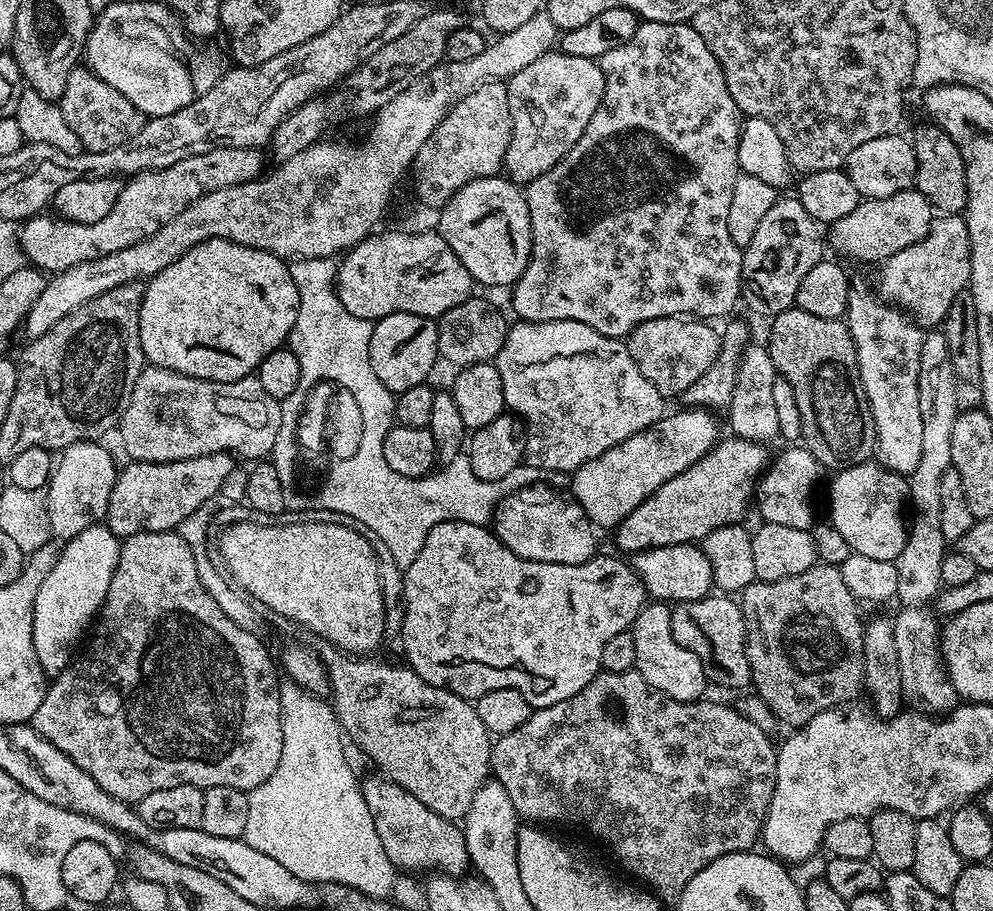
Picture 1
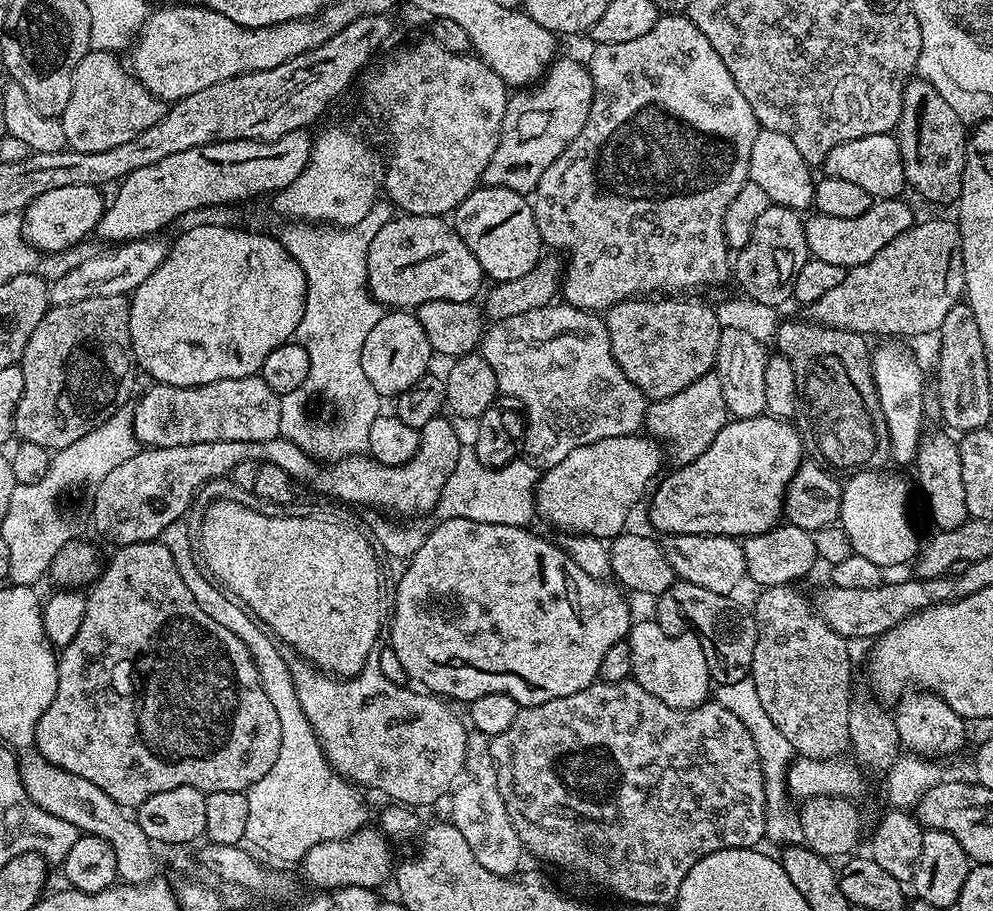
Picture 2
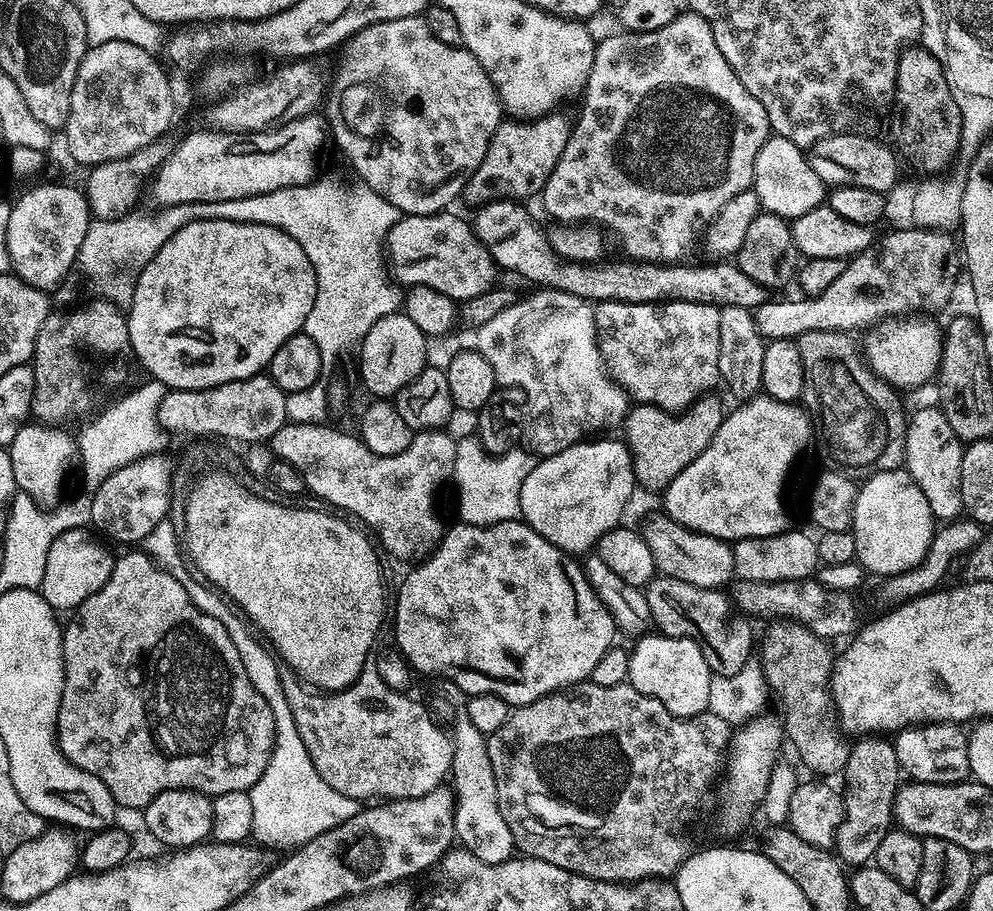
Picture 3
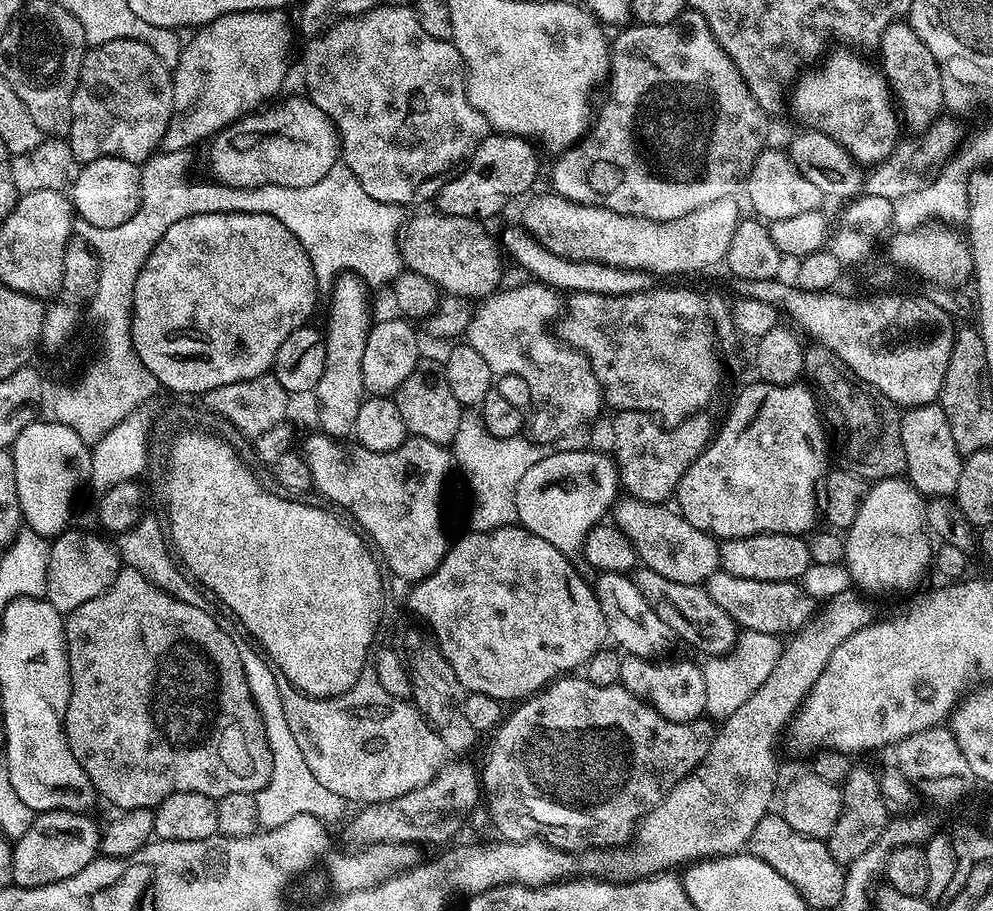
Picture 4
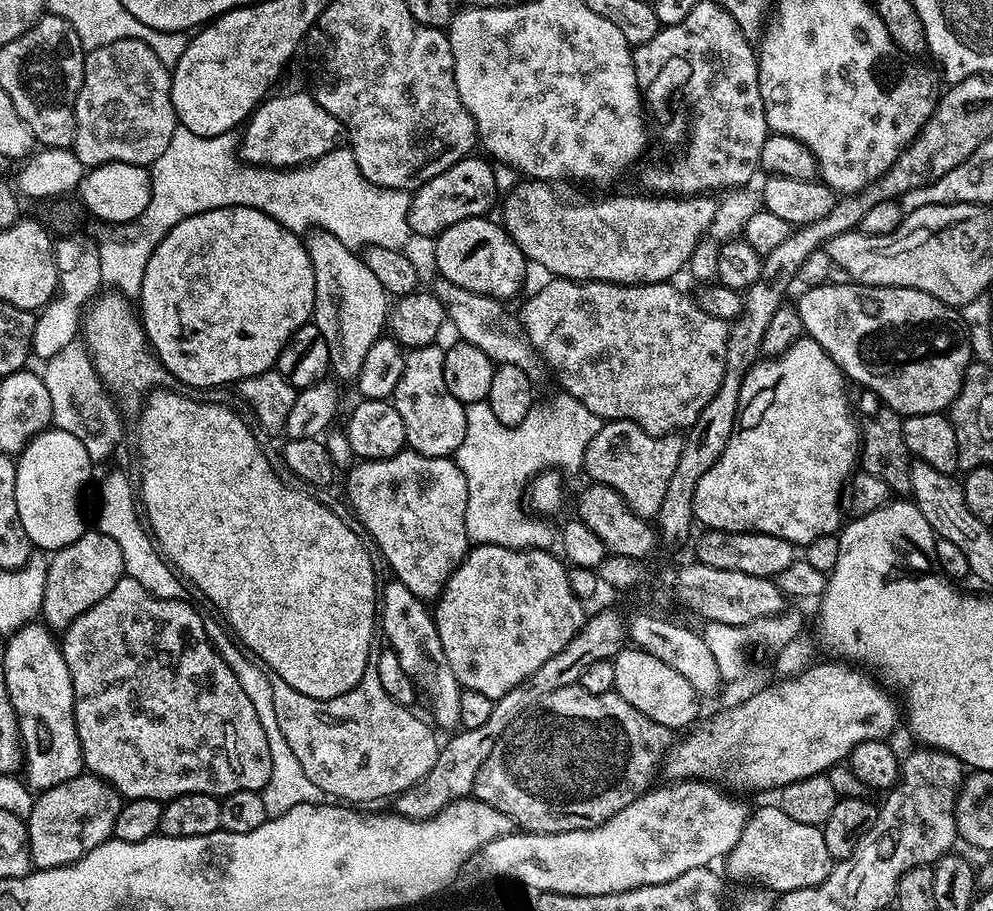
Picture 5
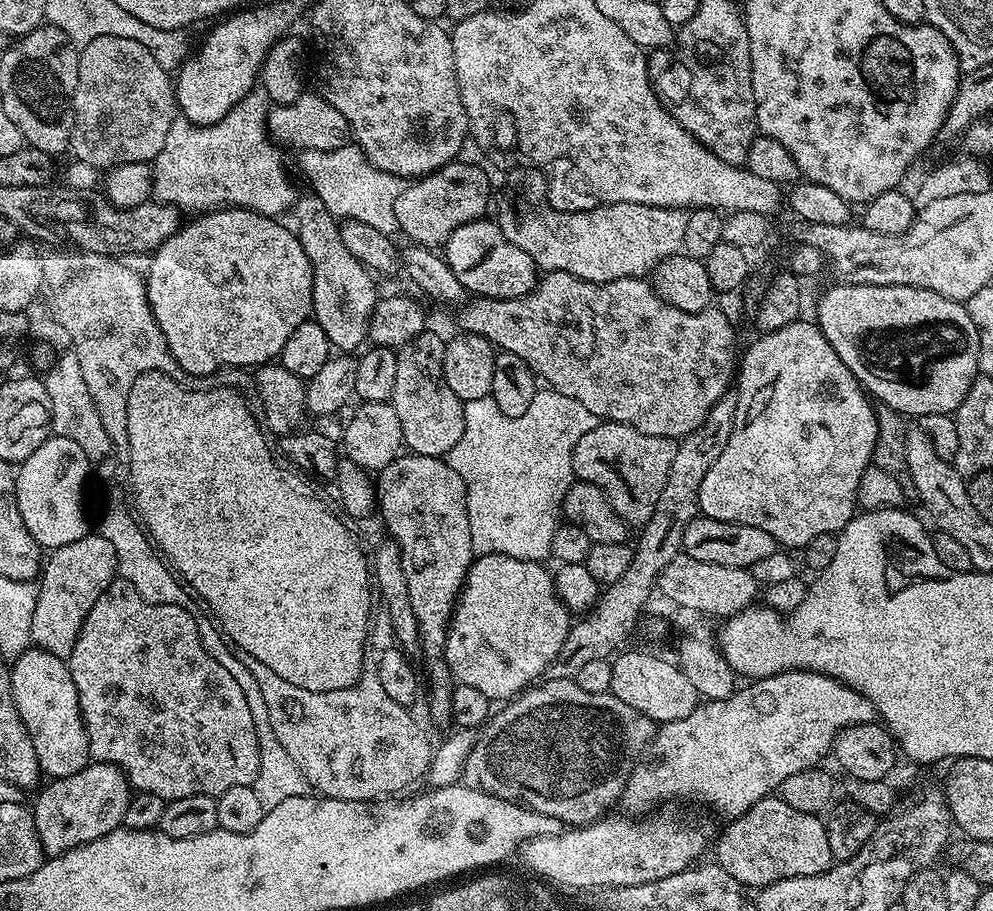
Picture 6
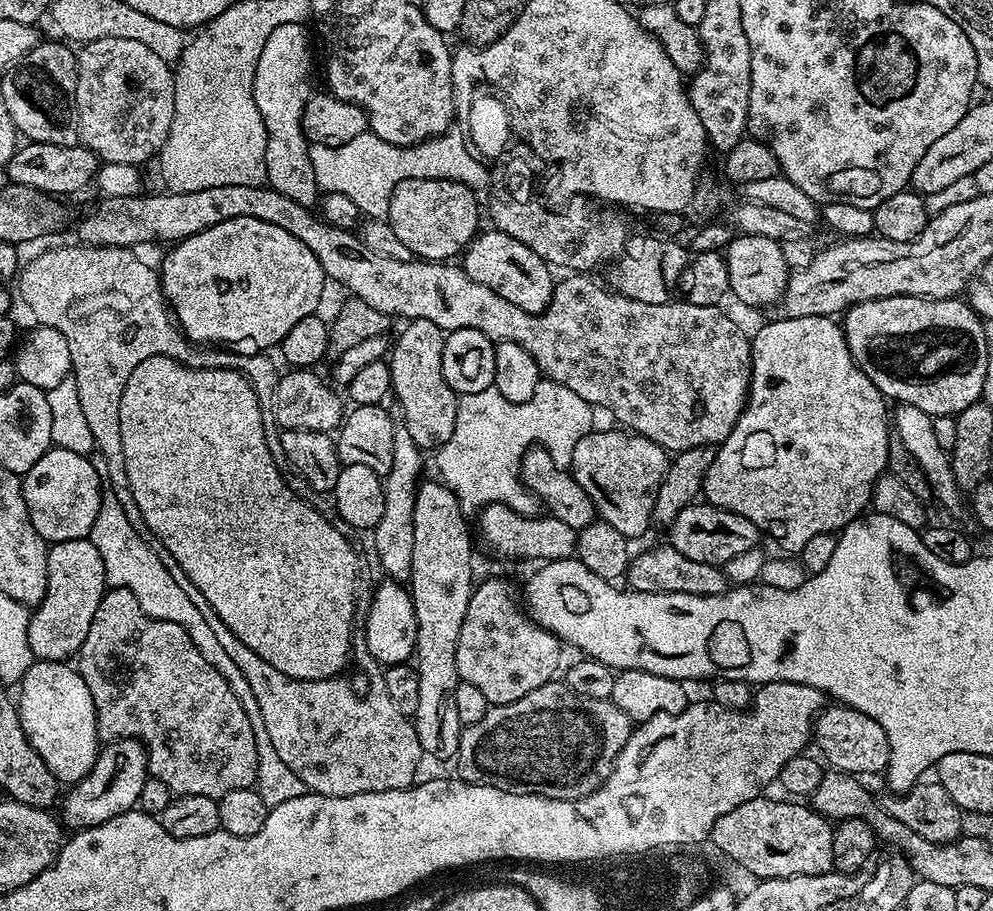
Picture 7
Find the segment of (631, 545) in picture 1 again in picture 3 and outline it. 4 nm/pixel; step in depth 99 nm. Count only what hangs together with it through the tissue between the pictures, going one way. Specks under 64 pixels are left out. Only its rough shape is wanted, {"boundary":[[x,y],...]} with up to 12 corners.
{"boundary":[[756,394],[662,493],[729,542],[789,531],[784,483],[814,440]]}

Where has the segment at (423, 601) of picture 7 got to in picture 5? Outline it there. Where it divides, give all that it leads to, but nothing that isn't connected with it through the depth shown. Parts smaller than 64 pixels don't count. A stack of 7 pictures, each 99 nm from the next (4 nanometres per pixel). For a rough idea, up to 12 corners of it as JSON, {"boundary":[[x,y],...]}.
{"boundary":[[411,450],[347,469],[391,575],[439,597],[468,555],[466,478]]}

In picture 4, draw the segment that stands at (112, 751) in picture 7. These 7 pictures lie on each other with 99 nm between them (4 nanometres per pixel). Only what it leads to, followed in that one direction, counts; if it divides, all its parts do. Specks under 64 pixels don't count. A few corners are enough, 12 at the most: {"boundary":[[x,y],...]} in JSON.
{"boundary":[[83,811],[39,813],[12,850],[12,884],[86,870],[101,825]]}

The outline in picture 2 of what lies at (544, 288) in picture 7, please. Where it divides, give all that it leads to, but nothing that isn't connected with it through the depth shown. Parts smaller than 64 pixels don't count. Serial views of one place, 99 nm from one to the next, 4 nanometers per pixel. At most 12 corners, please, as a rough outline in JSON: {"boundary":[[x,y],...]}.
{"boundary":[[400,214],[370,242],[389,309],[472,302],[478,258],[447,219]]}

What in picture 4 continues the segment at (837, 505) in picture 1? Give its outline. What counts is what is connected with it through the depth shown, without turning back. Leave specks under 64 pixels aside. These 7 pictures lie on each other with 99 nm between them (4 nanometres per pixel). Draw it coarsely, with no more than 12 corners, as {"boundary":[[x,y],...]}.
{"boundary":[[875,481],[844,536],[851,583],[910,591],[933,563],[926,500]]}

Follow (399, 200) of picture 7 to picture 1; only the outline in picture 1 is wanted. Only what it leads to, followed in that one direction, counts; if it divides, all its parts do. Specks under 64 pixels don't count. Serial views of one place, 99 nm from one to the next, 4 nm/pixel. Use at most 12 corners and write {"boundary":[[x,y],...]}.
{"boundary":[[553,50],[506,83],[503,171],[562,162],[602,102],[595,60]]}

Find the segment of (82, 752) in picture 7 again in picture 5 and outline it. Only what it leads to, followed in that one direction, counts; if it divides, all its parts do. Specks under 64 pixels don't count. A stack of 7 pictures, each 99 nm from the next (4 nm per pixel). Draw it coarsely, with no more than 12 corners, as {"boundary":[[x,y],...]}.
{"boundary":[[43,623],[2,671],[33,789],[85,771],[64,649]]}

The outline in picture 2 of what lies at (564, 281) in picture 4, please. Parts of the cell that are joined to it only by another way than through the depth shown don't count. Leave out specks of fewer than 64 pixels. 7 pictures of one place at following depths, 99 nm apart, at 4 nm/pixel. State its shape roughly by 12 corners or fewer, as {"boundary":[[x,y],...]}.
{"boundary":[[476,187],[454,227],[489,281],[540,261],[523,192]]}

